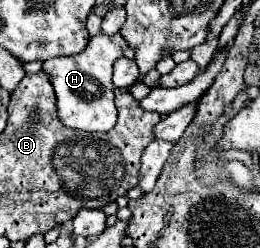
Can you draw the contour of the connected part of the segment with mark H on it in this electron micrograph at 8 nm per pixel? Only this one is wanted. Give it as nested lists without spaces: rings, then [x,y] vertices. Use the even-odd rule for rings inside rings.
[[[117,33],[113,37],[109,35],[95,35],[89,39],[87,47],[75,55],[75,57],[55,57],[55,59],[49,59],[43,63],[43,71],[49,75],[51,79],[51,85],[53,85],[53,91],[55,91],[55,97],[57,97],[57,119],[65,125],[65,127],[71,127],[71,129],[77,129],[77,131],[87,131],[87,133],[107,133],[115,127],[117,123],[117,109],[115,109],[115,103],[113,103],[113,81],[111,81],[111,75],[113,75],[113,63],[123,55],[123,51],[127,49],[127,41]]]

